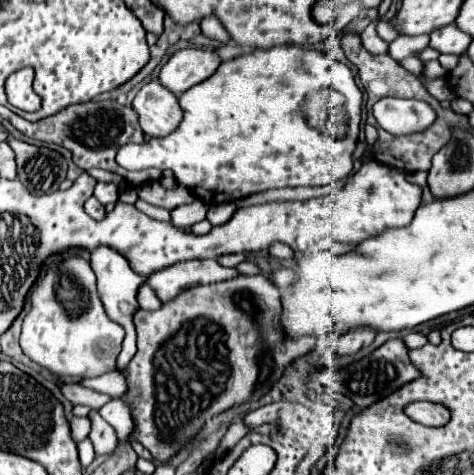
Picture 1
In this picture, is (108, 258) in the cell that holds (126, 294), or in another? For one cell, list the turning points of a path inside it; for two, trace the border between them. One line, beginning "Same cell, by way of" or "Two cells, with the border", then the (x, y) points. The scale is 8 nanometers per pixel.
Same cell, by way of (115, 261)

